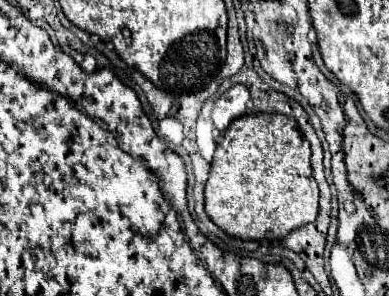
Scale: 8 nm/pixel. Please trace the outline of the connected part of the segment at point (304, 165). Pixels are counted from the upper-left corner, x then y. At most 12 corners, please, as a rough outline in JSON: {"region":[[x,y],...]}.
{"region":[[293,117],[229,125],[209,219],[243,241],[313,223],[319,191]]}

